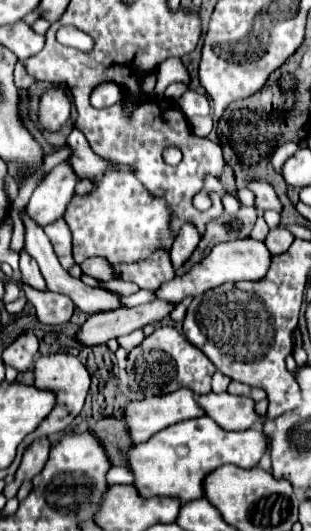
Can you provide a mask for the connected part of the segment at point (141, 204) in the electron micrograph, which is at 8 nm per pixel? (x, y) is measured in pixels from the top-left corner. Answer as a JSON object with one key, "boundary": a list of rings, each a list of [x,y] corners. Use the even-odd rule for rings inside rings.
{"boundary":[[[110,170],[104,178],[98,180],[98,188],[84,198],[74,196],[66,208],[66,224],[72,232],[74,260],[82,262],[86,256],[106,256],[116,272],[122,270],[122,264],[146,256],[150,248],[170,248],[174,238],[170,236],[170,208],[162,198],[150,196],[138,178],[132,172]]]}

